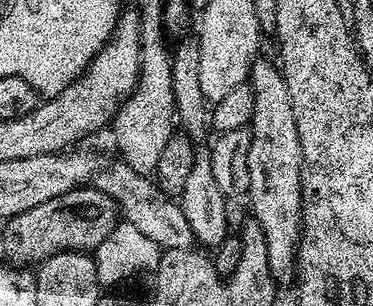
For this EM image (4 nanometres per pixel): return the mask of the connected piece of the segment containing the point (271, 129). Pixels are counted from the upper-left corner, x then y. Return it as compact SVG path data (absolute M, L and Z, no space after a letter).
M255 60L250 68L248 84L254 96L249 123L248 198L253 218L264 231L268 243L268 267L275 286L282 287L295 280L298 241L302 238L302 152L296 131L296 114L288 83L277 64Z

